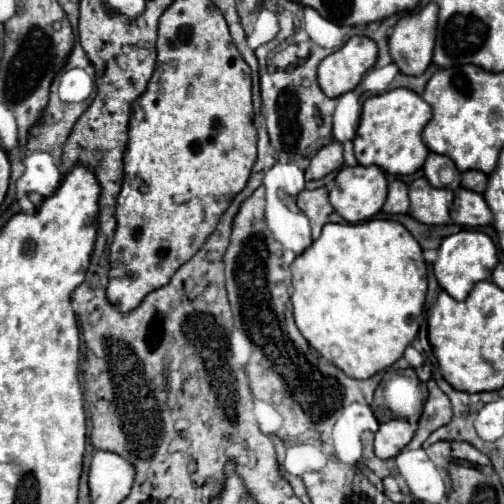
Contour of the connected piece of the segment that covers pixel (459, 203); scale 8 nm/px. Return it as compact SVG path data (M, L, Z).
M460 187L450 209L452 223L462 227L482 227L492 223L492 211L480 193Z

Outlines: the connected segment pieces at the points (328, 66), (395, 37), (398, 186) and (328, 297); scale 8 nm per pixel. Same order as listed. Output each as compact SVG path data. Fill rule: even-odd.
M356 35L340 49L320 61L318 83L328 97L340 97L352 91L364 73L374 67L378 59L378 45L374 39Z
M432 1L426 7L402 15L390 35L390 55L404 75L422 75L432 61L436 39L438 5Z
M392 181L388 185L388 199L384 203L384 213L396 215L396 213L408 213L410 201L408 201L408 187L404 181Z
M370 219L364 223L328 223L324 225L320 237L304 251L300 253L294 263L292 263L292 305L294 305L294 319L296 325L300 329L300 333L306 337L306 341L324 357L330 359L336 367L340 367L348 377L352 379L368 379L372 375L376 375L382 369L388 369L392 363L396 363L404 349L414 341L414 337L418 335L420 323L424 321L424 299L426 299L426 263L422 257L422 247L418 245L418 241L412 237L412 233L408 233L408 229L404 225L400 225L398 221L392 219Z

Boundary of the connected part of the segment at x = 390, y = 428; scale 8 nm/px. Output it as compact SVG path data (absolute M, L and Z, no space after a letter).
M390 419L388 423L382 423L376 433L374 453L380 459L396 457L410 443L417 429L417 423L410 423L406 419Z

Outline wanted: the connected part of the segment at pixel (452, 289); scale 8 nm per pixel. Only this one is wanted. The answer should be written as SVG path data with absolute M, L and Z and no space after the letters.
M462 229L442 241L442 245L438 249L438 259L434 263L434 275L440 283L440 287L448 295L452 295L456 301L464 301L468 297L468 293L472 291L474 283L490 279L496 263L498 263L498 255L496 255L494 241L486 233Z

